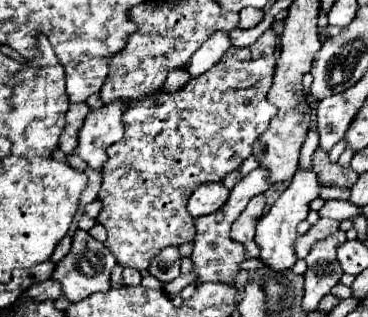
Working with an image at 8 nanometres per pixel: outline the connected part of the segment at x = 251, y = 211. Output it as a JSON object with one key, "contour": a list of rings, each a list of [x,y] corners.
{"contour":[[[257,194],[255,198],[251,198],[247,208],[233,222],[233,226],[231,226],[231,238],[241,242],[241,244],[251,240],[255,236],[255,224],[259,220],[259,216],[263,214],[263,208],[265,208],[265,194]]]}

